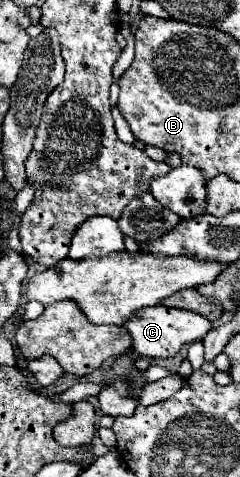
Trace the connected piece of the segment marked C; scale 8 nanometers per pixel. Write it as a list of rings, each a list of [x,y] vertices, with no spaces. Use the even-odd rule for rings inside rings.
[[[162,305],[142,309],[124,323],[124,329],[132,339],[132,349],[140,357],[174,357],[182,349],[182,345],[202,339],[210,331],[210,327],[212,323],[198,313],[184,309],[166,309]]]

